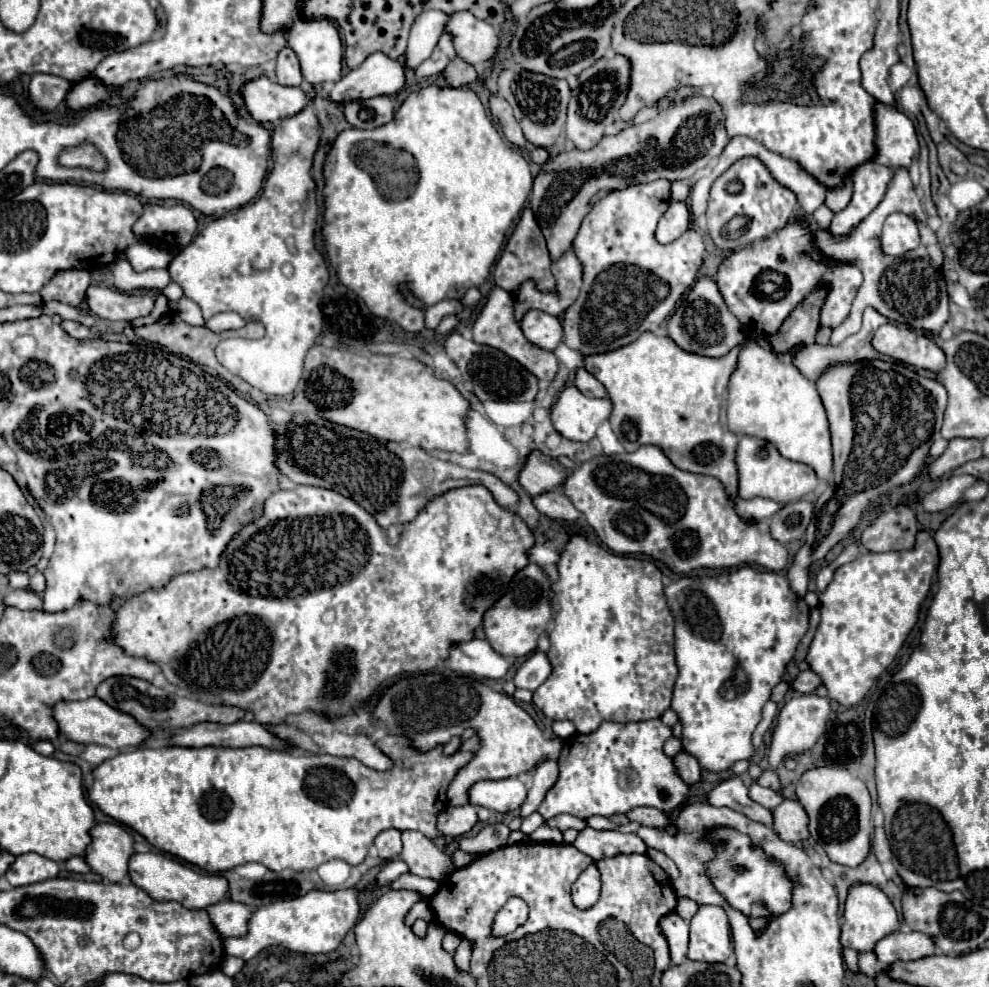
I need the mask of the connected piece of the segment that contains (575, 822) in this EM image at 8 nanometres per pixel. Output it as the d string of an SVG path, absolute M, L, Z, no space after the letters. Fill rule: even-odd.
M562 813L562 815L556 815L554 819L550 819L550 821L546 821L546 825L548 827L556 827L558 831L566 831L568 827L574 827L574 829L584 829L586 827L586 821L582 821L582 819L578 819L578 817L572 817L572 815L566 815L566 813Z

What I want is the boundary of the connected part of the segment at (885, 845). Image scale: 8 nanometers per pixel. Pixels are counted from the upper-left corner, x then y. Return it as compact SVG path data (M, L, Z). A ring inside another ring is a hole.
M876 831L876 835L874 835L874 853L876 853L876 859L880 861L880 863L886 863L886 861L890 861L890 855L892 855L892 851L890 851L890 843L888 843L888 839L886 839L886 835L884 835L884 831Z

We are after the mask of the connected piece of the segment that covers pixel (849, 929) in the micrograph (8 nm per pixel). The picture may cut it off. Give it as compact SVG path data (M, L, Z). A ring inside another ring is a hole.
M856 883L848 889L846 907L844 907L844 923L840 931L842 947L850 947L854 951L872 951L874 943L888 933L898 931L898 915L886 897L886 893L870 883Z

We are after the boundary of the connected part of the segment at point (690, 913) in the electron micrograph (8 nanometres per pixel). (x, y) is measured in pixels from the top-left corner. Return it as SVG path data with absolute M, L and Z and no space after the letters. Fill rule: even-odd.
M678 899L678 907L676 907L676 913L678 915L682 915L686 921L690 921L696 913L698 913L698 905L694 903L694 901L690 901L690 899Z

